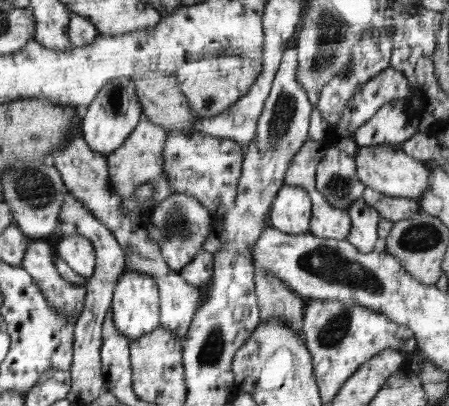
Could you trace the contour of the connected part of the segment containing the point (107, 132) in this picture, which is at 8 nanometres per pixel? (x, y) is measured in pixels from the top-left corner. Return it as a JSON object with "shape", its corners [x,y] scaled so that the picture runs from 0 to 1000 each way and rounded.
{"shape":[[[294,217],[285,236],[285,271],[276,276],[254,276],[241,286],[241,271],[232,271],[218,246],[227,246],[227,232],[185,268],[180,320],[198,360],[238,387],[272,362],[281,340],[290,340],[318,288],[318,261],[307,232],[294,232]]]}

